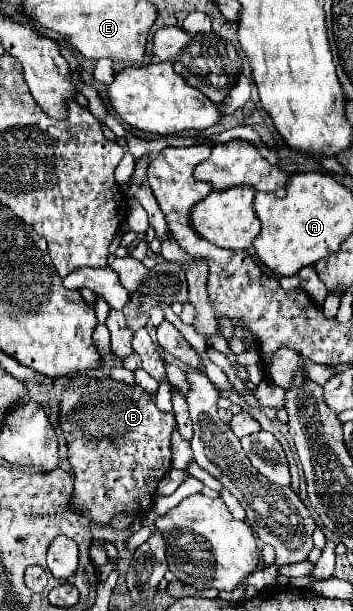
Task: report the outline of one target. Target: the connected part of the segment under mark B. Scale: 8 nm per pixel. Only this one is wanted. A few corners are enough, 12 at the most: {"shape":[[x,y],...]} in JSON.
{"shape":[[138,385],[64,391],[70,499],[96,525],[152,507],[174,415]]}

